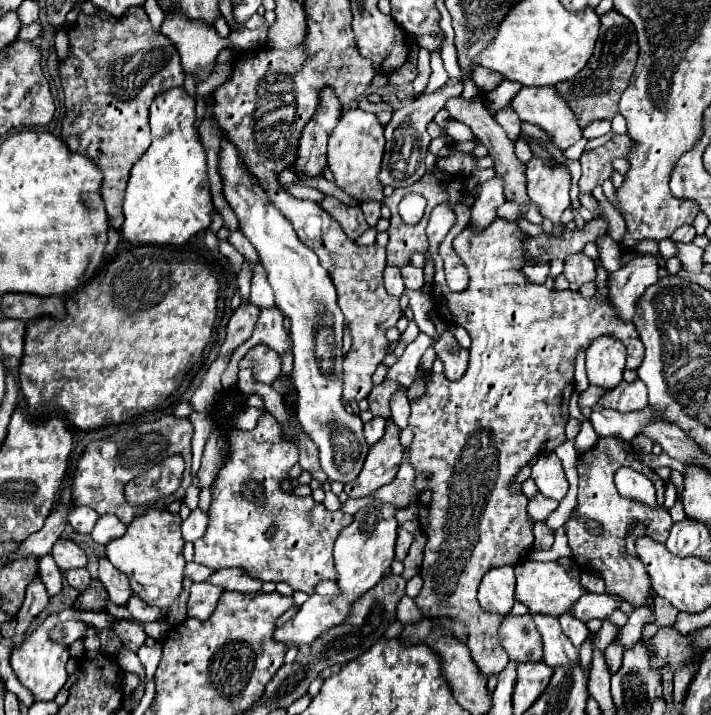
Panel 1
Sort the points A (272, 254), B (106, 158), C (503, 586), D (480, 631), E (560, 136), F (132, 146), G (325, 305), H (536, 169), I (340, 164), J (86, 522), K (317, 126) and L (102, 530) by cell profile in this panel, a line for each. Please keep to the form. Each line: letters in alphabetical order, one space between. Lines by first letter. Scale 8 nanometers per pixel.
A G
B F
C
D
E
H
I
J
K
L

